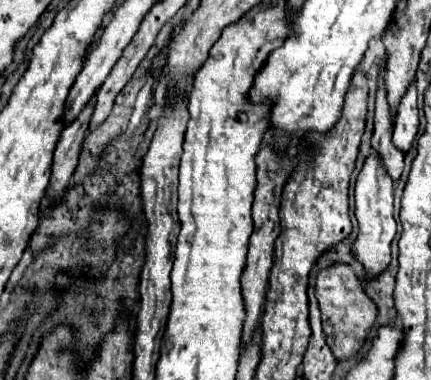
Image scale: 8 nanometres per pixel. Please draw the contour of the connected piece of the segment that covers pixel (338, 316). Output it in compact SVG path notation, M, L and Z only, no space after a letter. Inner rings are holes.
M336 263L324 271L318 271L314 289L316 289L320 313L322 313L322 329L326 335L326 343L332 349L334 357L348 359L356 355L376 321L376 305L368 301L368 295L364 293L358 275L352 273L350 265Z

